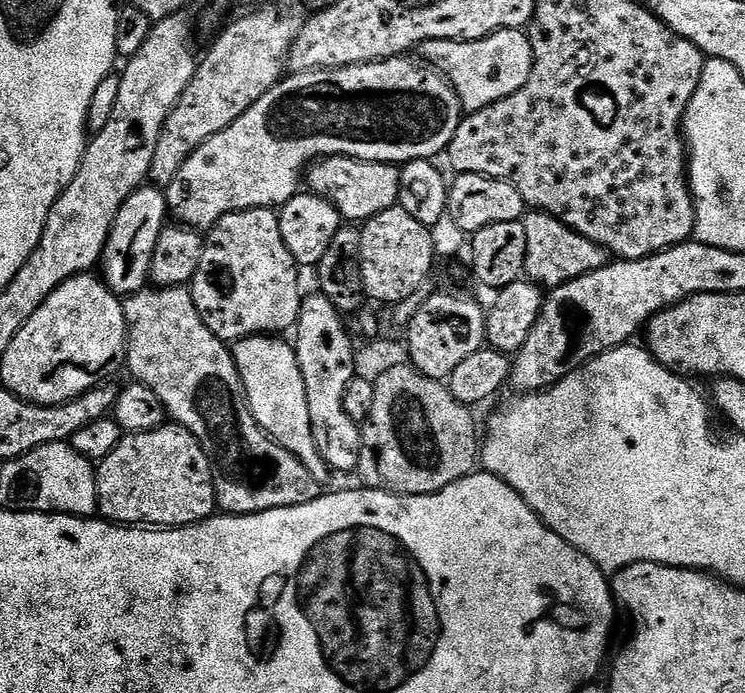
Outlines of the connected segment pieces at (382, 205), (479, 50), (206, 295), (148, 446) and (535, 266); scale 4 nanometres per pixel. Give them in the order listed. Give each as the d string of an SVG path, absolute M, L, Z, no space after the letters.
M326 156L307 169L306 188L311 195L321 196L334 205L345 221L363 222L382 214L382 210L397 207L400 171L390 164L375 164L349 156Z
M518 28L498 30L474 42L427 40L420 45L418 56L423 63L435 68L448 80L465 113L477 112L502 98L510 98L510 94L526 86L532 69L532 47L528 41L528 33Z
M251 208L226 214L207 233L202 263L198 265L198 274L194 274L190 291L204 325L220 340L235 342L248 336L284 334L287 328L295 329L302 299L300 275L301 269L290 250L286 250L286 242L282 242L279 215L270 208Z
M165 422L154 430L127 433L118 442L118 446L114 446L114 450L110 450L110 454L106 454L106 458L95 465L95 470L96 502L99 515L114 524L123 524L125 526L155 526L160 530L165 528L187 528L189 524L201 524L203 520L207 520L209 516L213 515L218 508L216 503L216 483L212 477L212 463L208 461L207 454L205 454L200 443L194 438L194 434L190 434L185 428L180 427L175 422Z
M529 211L523 217L526 226L526 266L524 276L541 289L551 290L570 282L574 278L582 278L582 274L590 274L594 270L606 267L610 262L610 253L602 246L590 242L582 234L570 230L558 218L545 212Z

